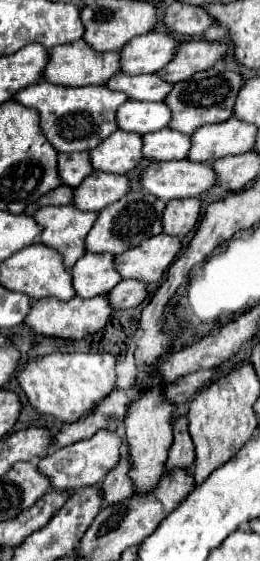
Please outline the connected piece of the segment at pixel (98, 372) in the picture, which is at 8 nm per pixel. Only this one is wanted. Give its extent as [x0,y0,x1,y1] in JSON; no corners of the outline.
[17,354,115,422]

